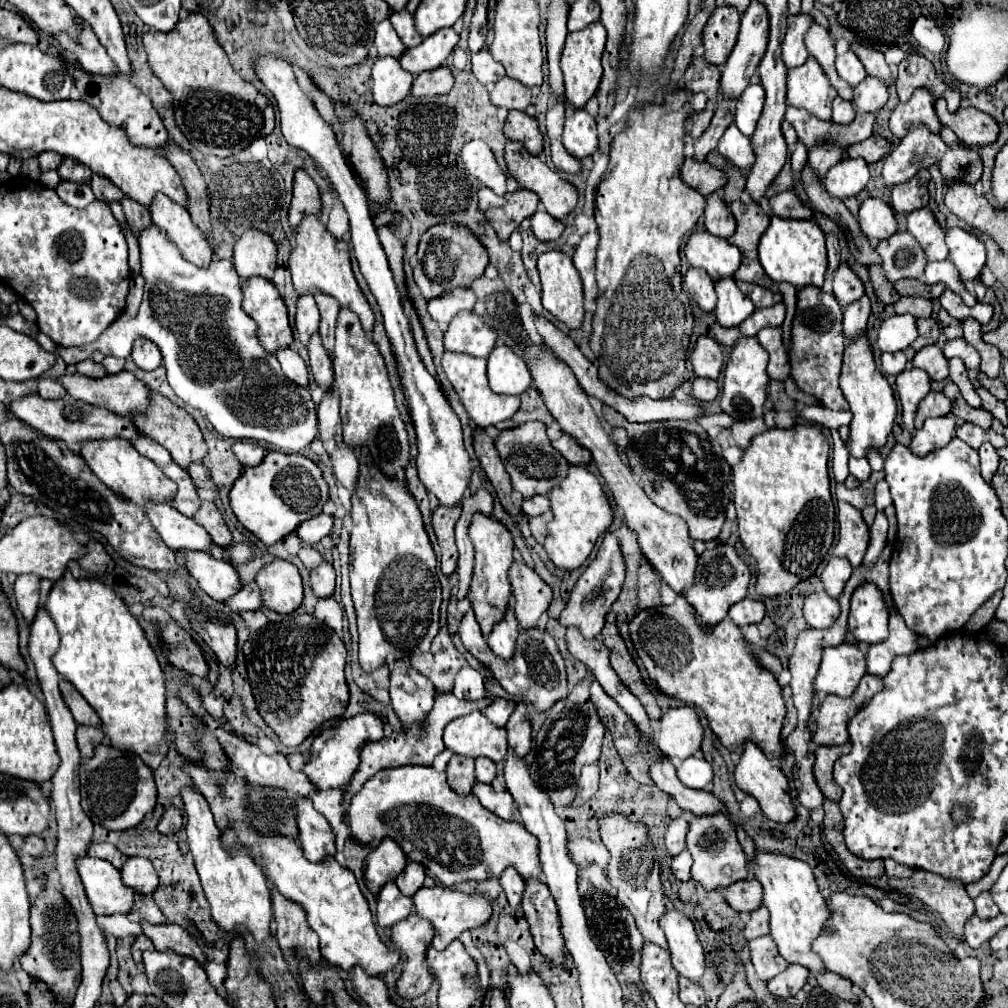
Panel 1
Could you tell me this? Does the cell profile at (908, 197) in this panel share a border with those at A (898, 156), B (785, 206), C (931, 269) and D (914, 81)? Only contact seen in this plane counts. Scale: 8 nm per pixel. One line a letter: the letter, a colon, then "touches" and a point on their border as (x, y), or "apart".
A: touches (910, 178)
B: apart
C: apart
D: apart

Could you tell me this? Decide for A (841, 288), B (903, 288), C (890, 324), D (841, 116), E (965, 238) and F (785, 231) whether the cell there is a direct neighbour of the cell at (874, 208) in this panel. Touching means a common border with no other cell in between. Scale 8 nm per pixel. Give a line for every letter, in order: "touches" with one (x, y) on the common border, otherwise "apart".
A: apart
B: apart
C: apart
D: apart
E: apart
F: apart

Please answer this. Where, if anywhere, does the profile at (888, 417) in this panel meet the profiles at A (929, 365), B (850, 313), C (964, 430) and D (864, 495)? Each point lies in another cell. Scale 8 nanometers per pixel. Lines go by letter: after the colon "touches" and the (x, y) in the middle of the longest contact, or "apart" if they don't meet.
A: apart
B: touches (856, 338)
C: apart
D: apart

